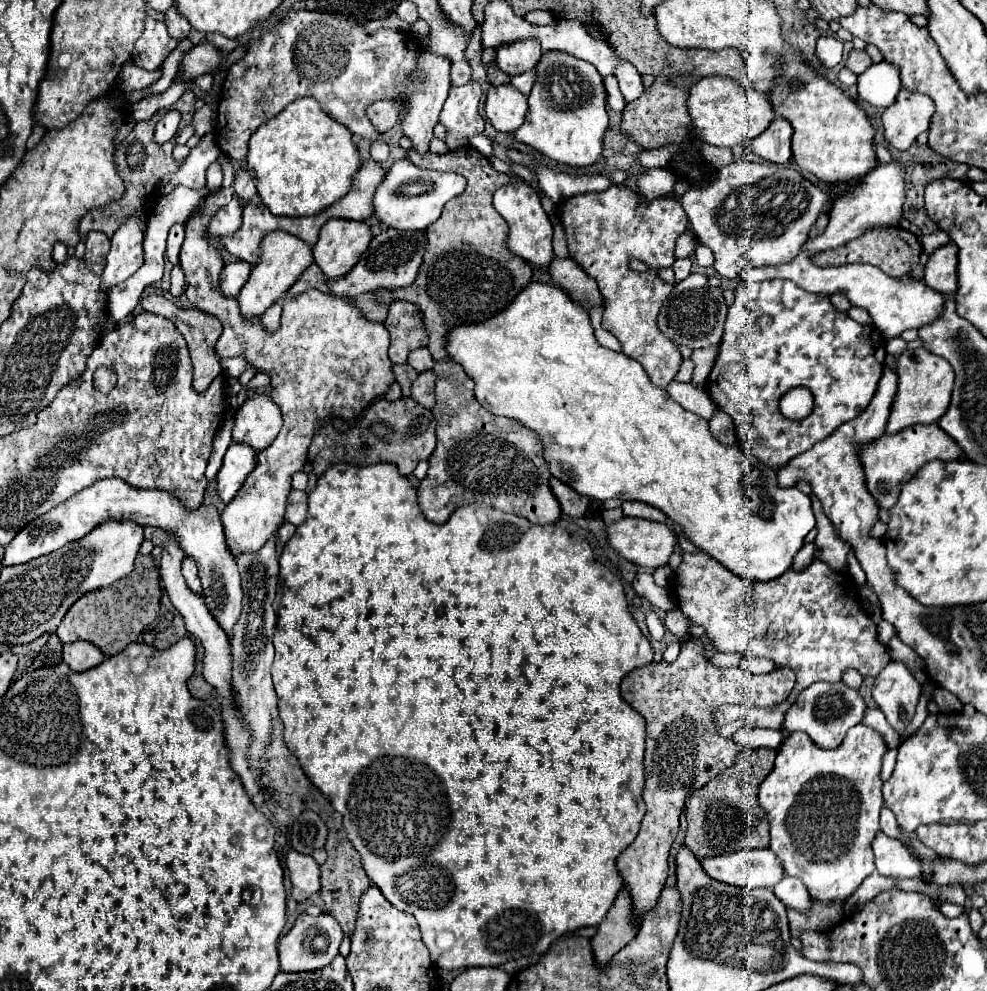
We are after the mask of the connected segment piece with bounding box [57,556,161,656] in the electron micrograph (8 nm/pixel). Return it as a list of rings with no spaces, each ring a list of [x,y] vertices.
[[[137,556],[135,570],[131,572],[131,576],[115,582],[113,586],[81,596],[73,604],[73,608],[69,608],[69,614],[65,614],[61,626],[57,628],[57,636],[65,644],[87,640],[99,646],[105,656],[113,656],[121,652],[127,644],[137,642],[141,632],[157,622],[159,598],[161,598],[161,582],[159,582],[159,568],[155,566],[153,556]]]

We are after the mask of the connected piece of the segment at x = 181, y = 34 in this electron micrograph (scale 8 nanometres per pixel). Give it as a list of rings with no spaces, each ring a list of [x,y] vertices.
[[[169,8],[169,12],[165,12],[165,24],[167,24],[167,28],[169,28],[169,34],[171,34],[177,42],[185,40],[185,38],[189,36],[189,32],[191,32],[189,22],[187,22],[181,14],[177,14],[175,8]]]

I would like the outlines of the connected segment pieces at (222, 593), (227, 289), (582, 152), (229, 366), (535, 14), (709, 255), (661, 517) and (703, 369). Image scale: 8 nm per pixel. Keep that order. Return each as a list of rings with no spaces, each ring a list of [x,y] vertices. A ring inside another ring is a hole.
[[[105,478],[97,480],[93,486],[87,486],[85,490],[77,492],[73,498],[65,500],[63,504],[55,506],[47,514],[39,516],[31,524],[27,524],[5,548],[5,566],[17,566],[25,564],[33,558],[39,558],[43,554],[49,554],[53,550],[59,550],[61,546],[81,540],[85,534],[93,532],[101,522],[107,520],[125,520],[137,522],[139,526],[157,526],[171,530],[179,536],[181,548],[187,556],[191,556],[199,566],[199,578],[203,582],[203,598],[213,614],[217,618],[219,626],[225,630],[227,638],[233,638],[233,626],[237,624],[237,618],[241,616],[241,576],[235,564],[235,558],[225,548],[225,536],[223,526],[219,518],[219,510],[211,504],[203,504],[195,512],[181,510],[181,504],[167,492],[161,490],[137,490],[123,482],[121,478]]]
[[[243,260],[231,262],[223,268],[217,290],[221,290],[221,294],[225,294],[229,298],[231,296],[235,298],[239,294],[239,290],[243,288],[243,284],[247,282],[249,274],[251,274],[251,264],[249,262],[243,262]]]
[[[557,50],[545,52],[535,72],[537,80],[529,94],[529,110],[523,126],[515,132],[515,140],[569,168],[593,166],[603,156],[603,136],[609,124],[603,76],[593,64]]]
[[[221,358],[221,366],[223,366],[223,372],[231,378],[239,378],[251,364],[249,360],[245,358]]]
[[[533,10],[533,12],[527,12],[523,16],[527,22],[535,24],[535,26],[543,26],[543,24],[551,24],[555,18],[549,14],[549,12],[543,12],[543,10]]]
[[[699,242],[699,244],[697,244],[697,248],[695,248],[695,258],[697,258],[697,264],[699,264],[699,266],[703,266],[703,268],[713,266],[713,262],[715,262],[713,252],[711,252],[707,246],[703,246],[701,242]]]
[[[623,502],[623,512],[625,516],[635,516],[635,518],[647,518],[655,522],[665,522],[667,516],[663,512],[657,512],[653,506],[643,504],[643,502]]]
[[[719,344],[715,346],[709,346],[709,348],[697,348],[691,356],[691,360],[695,362],[695,376],[693,376],[693,384],[699,384],[699,382],[705,382],[713,364],[715,364],[715,358],[719,354]]]

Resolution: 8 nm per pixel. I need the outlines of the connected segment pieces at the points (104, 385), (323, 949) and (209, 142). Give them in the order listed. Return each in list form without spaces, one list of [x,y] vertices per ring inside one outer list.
[[[101,367],[94,375],[94,386],[99,388],[103,394],[107,394],[116,385],[116,380],[116,374],[110,368]]]
[[[301,914],[295,920],[295,926],[279,940],[277,952],[279,952],[281,972],[313,972],[319,970],[321,966],[329,966],[329,962],[333,962],[333,958],[339,954],[341,940],[343,932],[333,916],[321,914],[313,918],[309,914]]]
[[[213,132],[205,134],[199,140],[199,144],[191,150],[191,154],[183,162],[183,166],[175,174],[167,174],[161,180],[161,194],[163,196],[169,194],[177,184],[187,186],[191,190],[205,190],[205,186],[207,186],[205,172],[207,172],[209,164],[217,160],[219,154],[221,154],[221,150],[215,142],[215,134]]]

